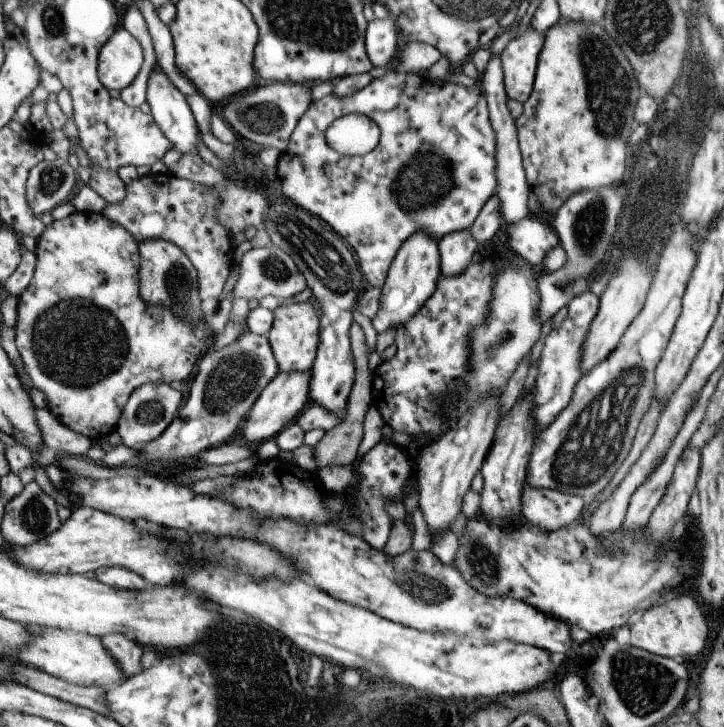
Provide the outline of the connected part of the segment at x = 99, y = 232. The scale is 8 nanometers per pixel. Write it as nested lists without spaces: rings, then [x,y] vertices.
[[[75,211],[67,218],[64,218],[59,221],[53,221],[46,229],[44,233],[37,240],[36,245],[36,254],[38,255],[39,262],[37,262],[37,267],[35,270],[35,276],[33,276],[32,285],[23,292],[23,295],[20,297],[20,304],[18,307],[18,322],[17,327],[15,328],[15,343],[17,344],[19,353],[23,358],[23,362],[26,365],[26,370],[29,372],[29,376],[31,376],[31,380],[33,380],[33,384],[35,384],[35,388],[39,388],[45,396],[47,396],[47,402],[49,402],[48,409],[51,411],[51,414],[55,416],[57,420],[59,420],[62,424],[65,424],[68,428],[75,430],[78,434],[83,434],[91,440],[97,441],[105,441],[108,439],[113,432],[118,431],[119,420],[121,420],[121,416],[123,416],[123,410],[125,410],[127,402],[130,400],[131,394],[144,386],[145,384],[171,384],[171,382],[183,382],[185,380],[189,380],[191,378],[191,374],[193,374],[193,370],[195,370],[195,364],[199,364],[202,358],[202,352],[199,352],[199,347],[202,347],[202,342],[199,340],[199,335],[196,330],[191,328],[190,324],[187,322],[183,322],[183,319],[176,314],[173,314],[171,310],[167,310],[167,308],[163,308],[163,306],[156,307],[148,307],[145,304],[145,300],[140,293],[140,272],[142,271],[142,257],[140,256],[140,244],[137,244],[137,240],[123,228],[123,226],[119,226],[119,224],[115,224],[113,220],[109,220],[107,216],[103,216],[101,213],[81,213]]]

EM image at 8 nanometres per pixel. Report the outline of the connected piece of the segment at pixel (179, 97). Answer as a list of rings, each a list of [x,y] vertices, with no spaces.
[[[162,69],[152,72],[149,78],[147,101],[155,122],[161,128],[161,132],[167,136],[168,140],[171,140],[171,144],[173,144],[171,148],[175,152],[179,152],[181,157],[185,156],[185,154],[198,154],[197,140],[199,140],[199,136],[202,137],[195,114],[183,92],[171,82],[171,78]]]

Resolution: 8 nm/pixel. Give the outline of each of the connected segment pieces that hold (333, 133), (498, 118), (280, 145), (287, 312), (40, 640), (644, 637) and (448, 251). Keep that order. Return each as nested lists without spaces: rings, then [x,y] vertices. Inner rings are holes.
[[[362,113],[335,120],[326,132],[329,148],[343,156],[366,156],[379,147],[381,131],[377,122]]]
[[[495,54],[491,58],[487,72],[480,76],[480,80],[483,90],[486,92],[491,122],[494,124],[495,134],[497,134],[497,155],[495,156],[497,158],[497,172],[495,172],[498,180],[497,196],[501,200],[503,222],[508,226],[513,226],[515,222],[519,222],[523,218],[529,218],[533,213],[531,206],[529,206],[529,202],[531,202],[530,184],[527,180],[522,149],[519,143],[518,122],[511,116],[511,112],[507,108],[508,94],[500,54]]]
[[[273,81],[260,83],[252,91],[233,96],[223,106],[223,117],[245,139],[257,142],[265,148],[275,148],[283,152],[290,146],[298,123],[312,106],[311,88],[293,82]]]
[[[313,299],[306,302],[282,301],[274,310],[274,323],[267,336],[278,360],[279,372],[312,372],[319,347],[319,314]]]
[[[39,626],[29,627],[29,634],[31,644],[23,648],[19,658],[25,664],[31,664],[51,676],[79,686],[97,685],[103,688],[117,680],[126,680],[123,670],[119,668],[119,660],[105,650],[99,636],[59,628],[43,629]]]
[[[675,596],[659,606],[647,610],[630,627],[632,645],[651,652],[655,656],[675,659],[677,656],[695,656],[703,650],[707,638],[707,626],[701,608],[689,596]]]
[[[471,230],[455,232],[451,236],[445,236],[440,240],[442,276],[459,276],[463,274],[473,262],[471,256],[475,256],[479,248],[479,242],[473,240]]]

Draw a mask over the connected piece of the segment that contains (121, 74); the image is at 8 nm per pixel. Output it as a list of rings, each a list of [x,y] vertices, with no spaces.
[[[123,28],[101,50],[98,61],[99,78],[107,89],[121,92],[139,76],[145,60],[142,42]]]

